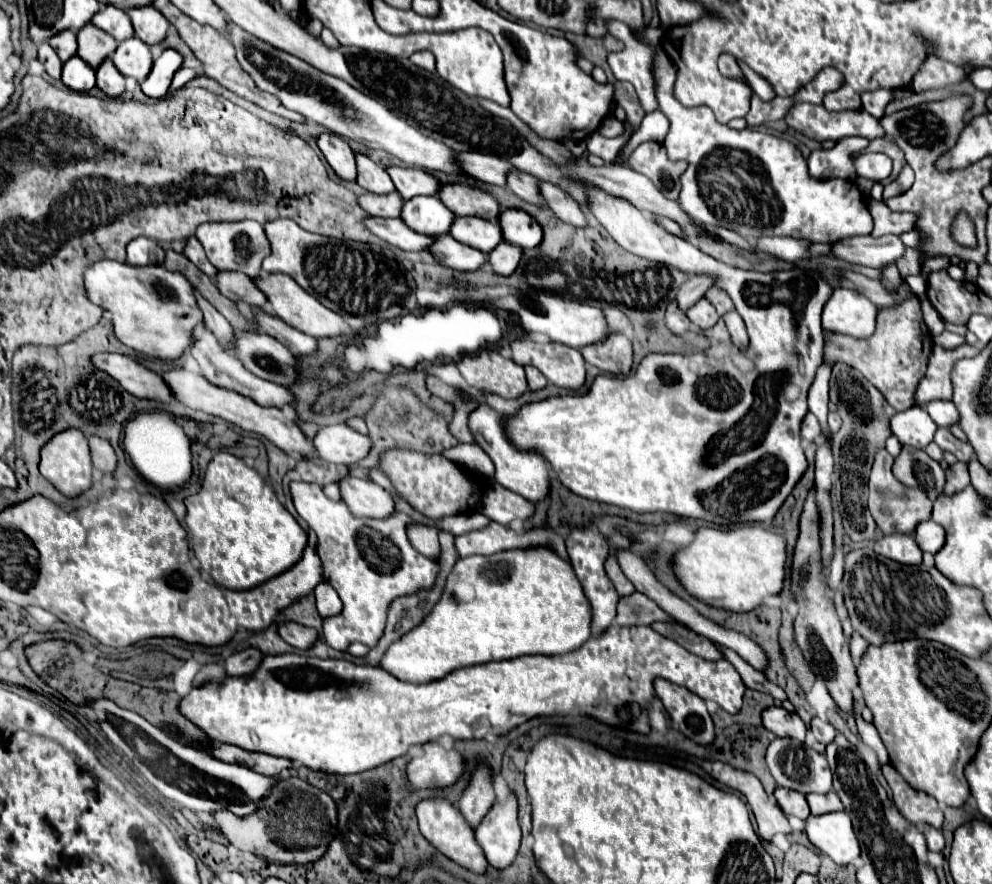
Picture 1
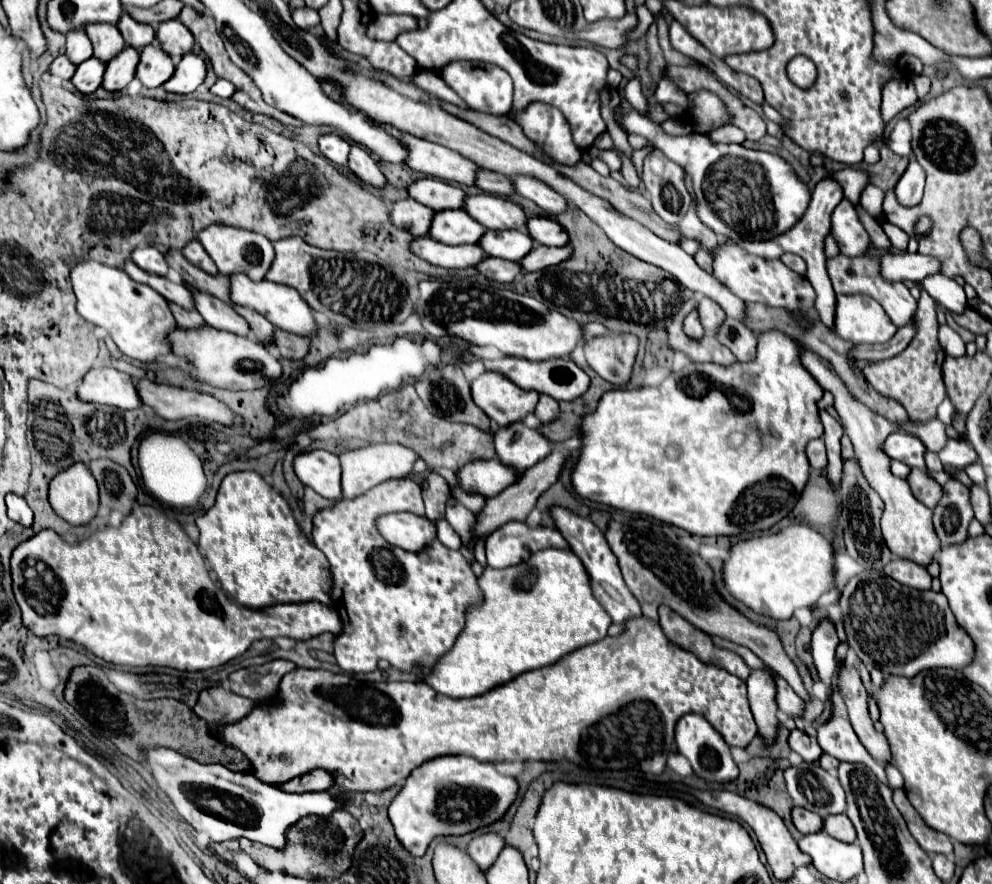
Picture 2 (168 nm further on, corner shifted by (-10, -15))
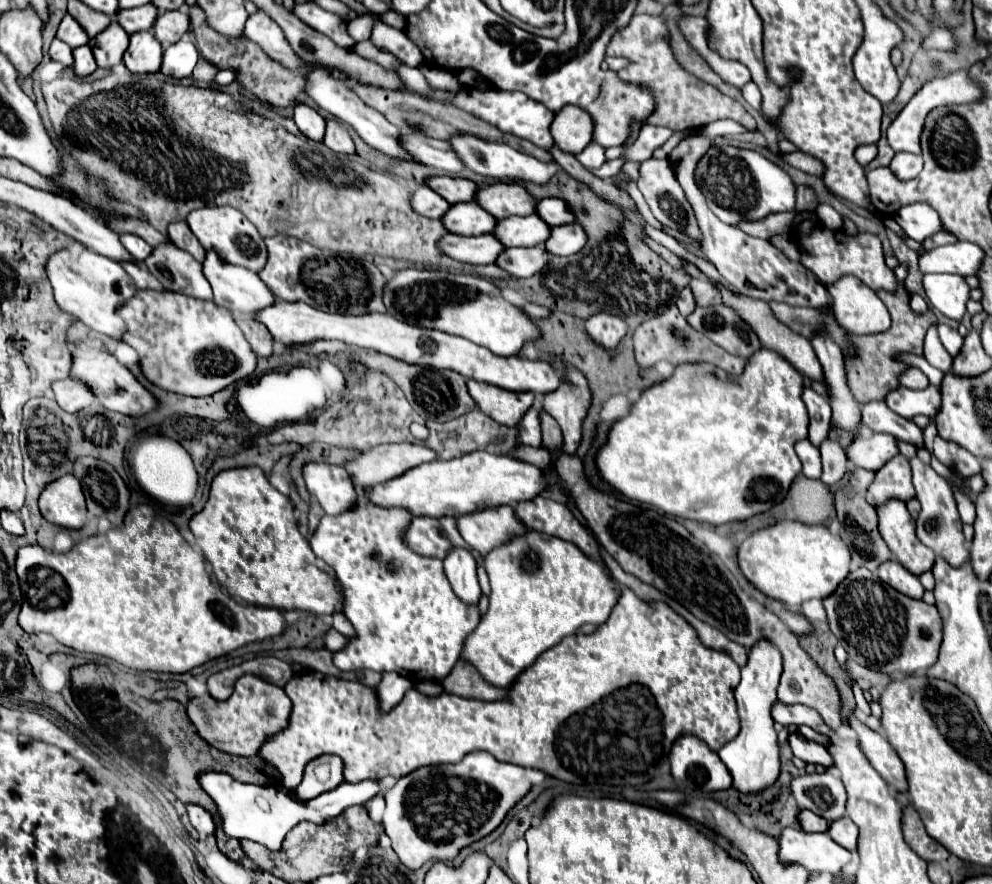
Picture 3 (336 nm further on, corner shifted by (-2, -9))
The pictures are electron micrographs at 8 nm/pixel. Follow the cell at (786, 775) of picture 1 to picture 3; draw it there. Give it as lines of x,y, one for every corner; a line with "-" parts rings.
801,772
791,782
791,792
799,806
815,812
817,816
835,822
845,816
847,792
835,772
805,774

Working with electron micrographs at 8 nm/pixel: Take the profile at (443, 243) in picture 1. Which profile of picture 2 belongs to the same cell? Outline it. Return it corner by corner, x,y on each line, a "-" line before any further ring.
487,258
483,260
483,264
477,264
475,268
479,274
495,282
513,282
513,278
521,272
521,266
517,262
509,262
501,258

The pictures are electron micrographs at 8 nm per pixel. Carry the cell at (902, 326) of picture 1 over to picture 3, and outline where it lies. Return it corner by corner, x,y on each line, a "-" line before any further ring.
911,368
911,370
903,372
899,380
901,380
901,386
905,386
905,388
927,388
929,386
927,376
919,368

